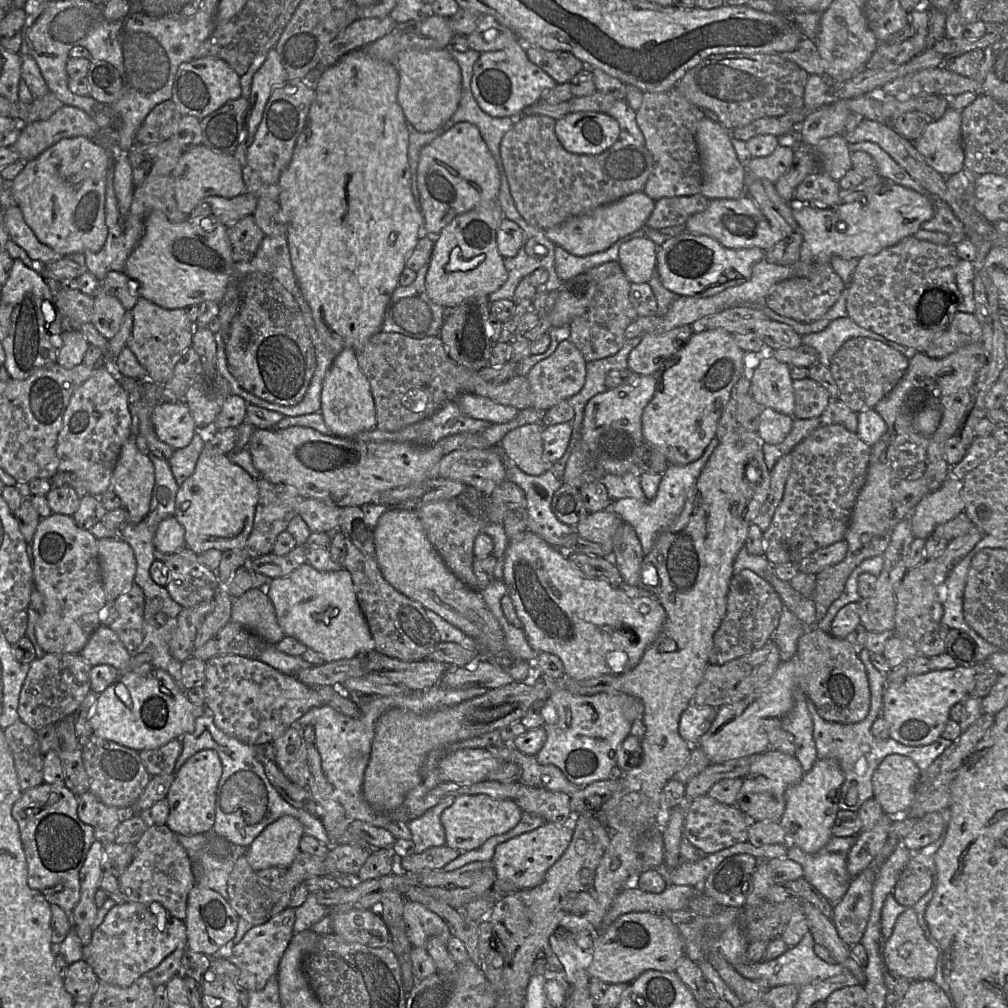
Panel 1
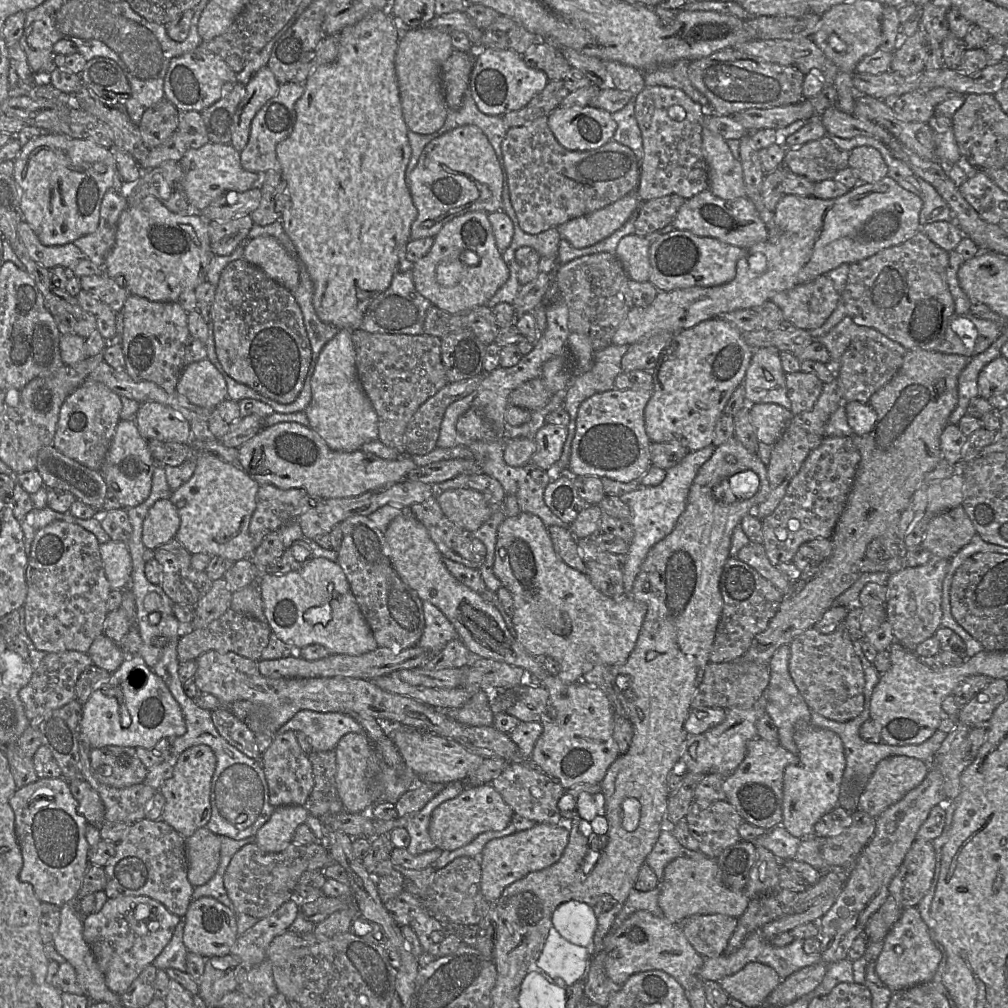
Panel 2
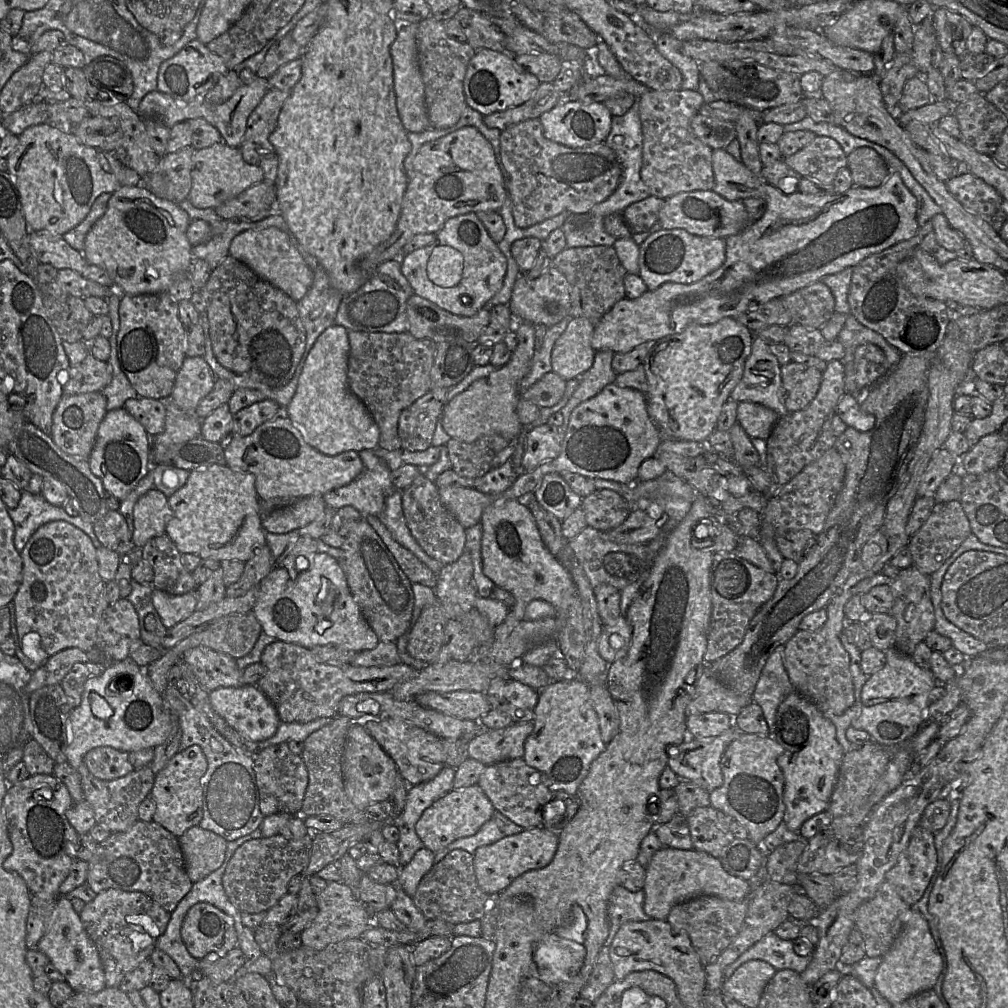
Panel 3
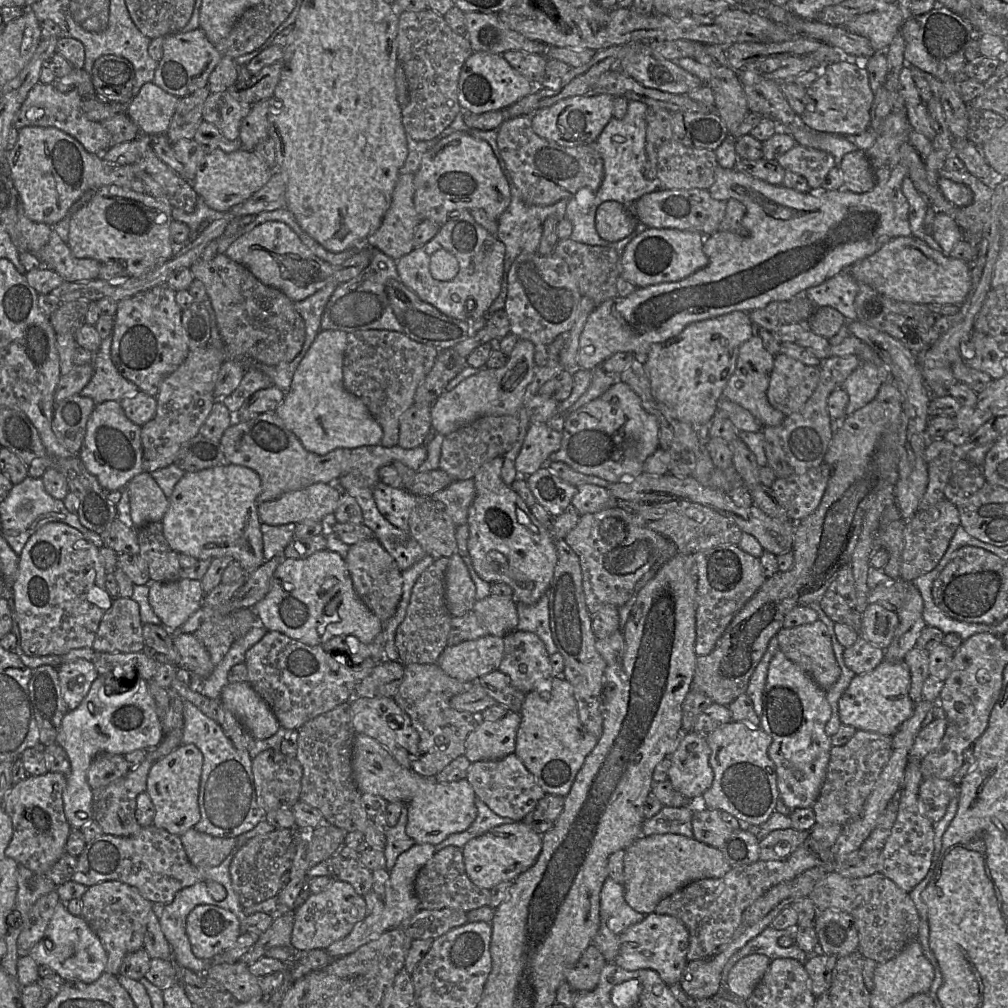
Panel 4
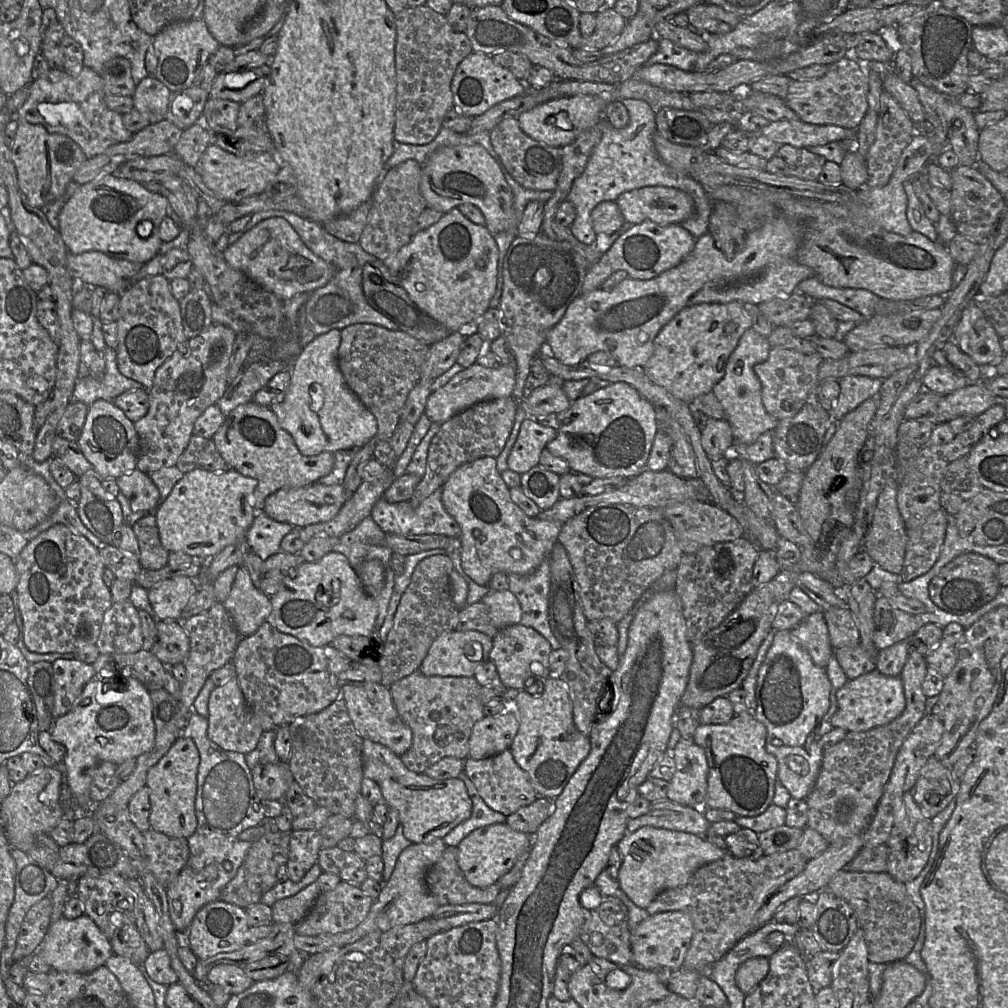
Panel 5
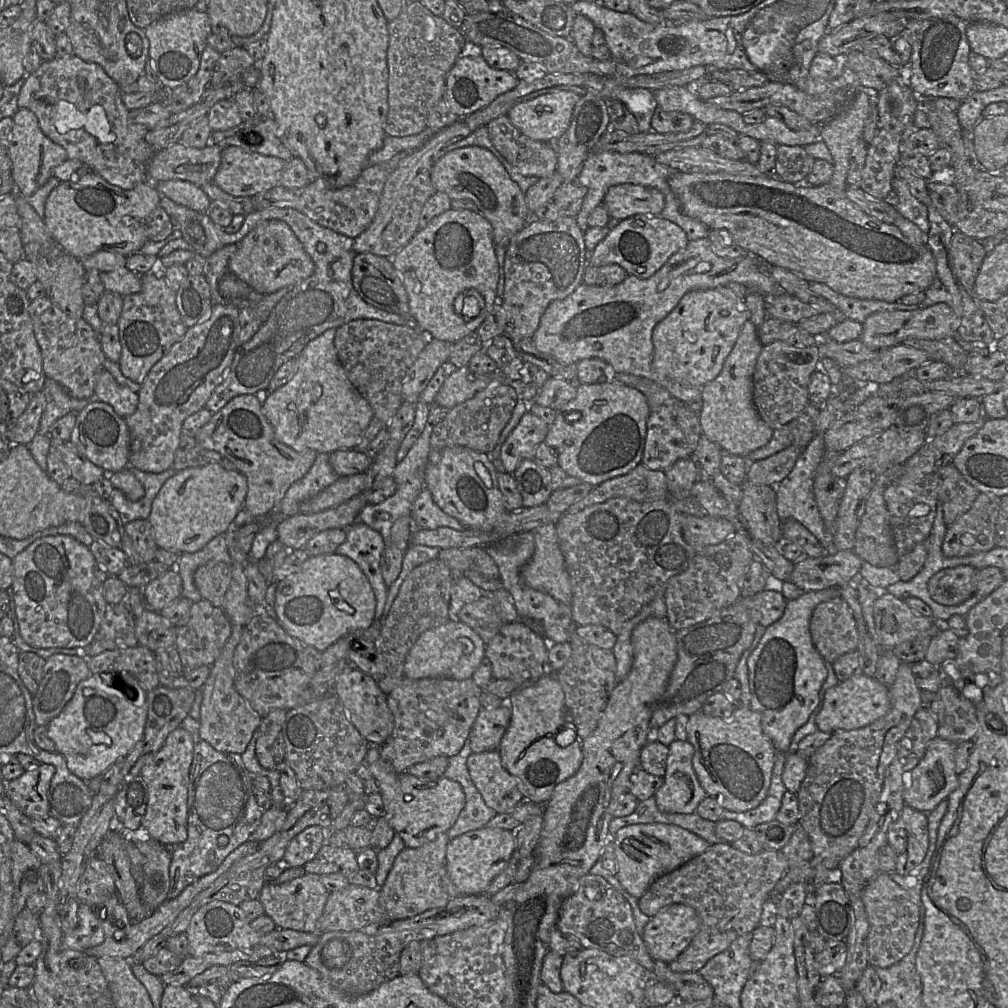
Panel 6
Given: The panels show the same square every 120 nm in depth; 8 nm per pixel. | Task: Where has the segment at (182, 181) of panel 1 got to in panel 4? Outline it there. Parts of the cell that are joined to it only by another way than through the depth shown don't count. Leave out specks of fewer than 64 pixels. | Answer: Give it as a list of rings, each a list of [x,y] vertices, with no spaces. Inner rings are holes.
[[[215,149],[211,153],[205,153],[190,183],[196,194],[203,198],[210,208],[228,212],[233,206],[246,201],[262,188],[271,174],[272,169],[254,151],[239,149],[226,153],[221,149]]]

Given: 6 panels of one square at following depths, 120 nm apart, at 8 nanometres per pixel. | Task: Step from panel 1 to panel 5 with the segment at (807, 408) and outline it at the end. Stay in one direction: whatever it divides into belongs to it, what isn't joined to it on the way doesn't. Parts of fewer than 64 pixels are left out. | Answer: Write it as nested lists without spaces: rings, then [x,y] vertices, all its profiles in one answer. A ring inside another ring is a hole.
[[[772,347],[767,360],[754,366],[754,372],[761,383],[761,399],[766,412],[778,421],[796,415],[817,384],[818,370],[823,360],[818,352],[803,354]]]

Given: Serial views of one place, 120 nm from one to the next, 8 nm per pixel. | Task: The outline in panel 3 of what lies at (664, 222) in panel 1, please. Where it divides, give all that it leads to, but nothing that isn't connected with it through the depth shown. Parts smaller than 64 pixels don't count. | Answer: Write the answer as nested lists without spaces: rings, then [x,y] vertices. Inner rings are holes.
[[[648,196],[625,208],[622,215],[633,234],[645,232],[658,223],[659,211],[664,200],[655,196]]]

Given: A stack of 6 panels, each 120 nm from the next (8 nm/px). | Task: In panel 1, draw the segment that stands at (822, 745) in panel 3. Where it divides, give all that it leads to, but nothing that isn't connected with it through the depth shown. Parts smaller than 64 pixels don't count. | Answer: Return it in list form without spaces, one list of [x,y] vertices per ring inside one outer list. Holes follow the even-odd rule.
[[[817,759],[802,779],[786,790],[785,811],[779,822],[787,835],[788,845],[796,845],[808,854],[815,854],[829,842],[840,810],[839,798],[843,782],[844,773],[835,760]]]

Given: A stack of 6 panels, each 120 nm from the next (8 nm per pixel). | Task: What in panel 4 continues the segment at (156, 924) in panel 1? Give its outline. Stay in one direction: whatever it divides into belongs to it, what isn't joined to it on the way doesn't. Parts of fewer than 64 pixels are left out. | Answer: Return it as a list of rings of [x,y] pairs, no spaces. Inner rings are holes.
[[[105,881],[88,887],[80,901],[80,916],[98,936],[107,953],[105,972],[117,976],[125,956],[144,948],[144,936],[154,904],[135,887],[119,881]]]

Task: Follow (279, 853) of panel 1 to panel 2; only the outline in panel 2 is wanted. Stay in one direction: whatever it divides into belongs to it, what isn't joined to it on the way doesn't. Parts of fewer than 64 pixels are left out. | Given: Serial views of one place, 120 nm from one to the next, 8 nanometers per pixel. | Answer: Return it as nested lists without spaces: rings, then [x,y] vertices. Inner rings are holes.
[[[281,806],[275,808],[269,820],[256,833],[257,846],[269,853],[283,851],[296,828],[306,822],[308,810],[304,806]]]

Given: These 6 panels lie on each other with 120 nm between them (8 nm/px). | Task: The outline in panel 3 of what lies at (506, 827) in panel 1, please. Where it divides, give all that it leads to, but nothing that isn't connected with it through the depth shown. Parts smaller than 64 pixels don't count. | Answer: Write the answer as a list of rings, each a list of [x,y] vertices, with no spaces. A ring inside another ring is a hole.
[[[477,783],[452,789],[423,812],[415,831],[424,846],[436,853],[459,838],[475,834],[494,811],[493,804]]]

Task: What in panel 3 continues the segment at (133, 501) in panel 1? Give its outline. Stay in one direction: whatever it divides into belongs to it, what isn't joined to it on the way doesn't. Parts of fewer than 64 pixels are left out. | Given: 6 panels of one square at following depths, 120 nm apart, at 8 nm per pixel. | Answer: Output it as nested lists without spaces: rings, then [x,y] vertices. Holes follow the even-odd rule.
[[[124,407],[110,410],[99,425],[88,463],[91,472],[101,479],[105,491],[122,501],[153,466],[151,436]]]

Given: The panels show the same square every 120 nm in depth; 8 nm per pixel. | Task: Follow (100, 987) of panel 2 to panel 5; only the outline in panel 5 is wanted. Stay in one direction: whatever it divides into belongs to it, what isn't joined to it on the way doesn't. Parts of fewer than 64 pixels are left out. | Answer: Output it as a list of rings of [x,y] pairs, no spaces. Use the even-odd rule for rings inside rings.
[[[85,914],[73,920],[60,917],[51,923],[36,951],[52,970],[69,973],[90,973],[104,966],[113,955],[109,940],[91,918]]]

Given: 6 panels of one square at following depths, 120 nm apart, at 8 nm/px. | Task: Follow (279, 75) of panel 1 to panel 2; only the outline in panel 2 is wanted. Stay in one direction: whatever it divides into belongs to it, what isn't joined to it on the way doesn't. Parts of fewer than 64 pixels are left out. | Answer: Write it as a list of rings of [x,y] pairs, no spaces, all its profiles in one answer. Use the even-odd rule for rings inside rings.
[[[267,65],[260,68],[246,87],[246,95],[233,117],[231,145],[241,152],[248,143],[251,122],[264,104],[276,95],[280,83]]]

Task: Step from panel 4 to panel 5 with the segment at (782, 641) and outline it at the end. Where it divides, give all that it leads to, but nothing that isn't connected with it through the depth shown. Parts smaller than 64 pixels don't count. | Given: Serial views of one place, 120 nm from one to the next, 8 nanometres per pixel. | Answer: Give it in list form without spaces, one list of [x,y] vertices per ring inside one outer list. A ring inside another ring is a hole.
[[[824,611],[807,615],[795,628],[789,630],[792,638],[804,648],[819,667],[827,667],[833,647],[830,644]]]

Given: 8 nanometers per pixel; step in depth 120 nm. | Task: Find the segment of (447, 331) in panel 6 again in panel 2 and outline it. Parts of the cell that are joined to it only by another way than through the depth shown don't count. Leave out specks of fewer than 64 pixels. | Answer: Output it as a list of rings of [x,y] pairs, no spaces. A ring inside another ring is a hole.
[[[484,211],[469,212],[447,222],[434,237],[429,252],[413,264],[411,272],[416,290],[439,309],[458,314],[486,305],[508,280],[509,268],[503,259],[503,252],[496,245],[488,214]],[[454,259],[464,263],[460,281],[453,287],[442,286],[436,279],[437,265]]]

